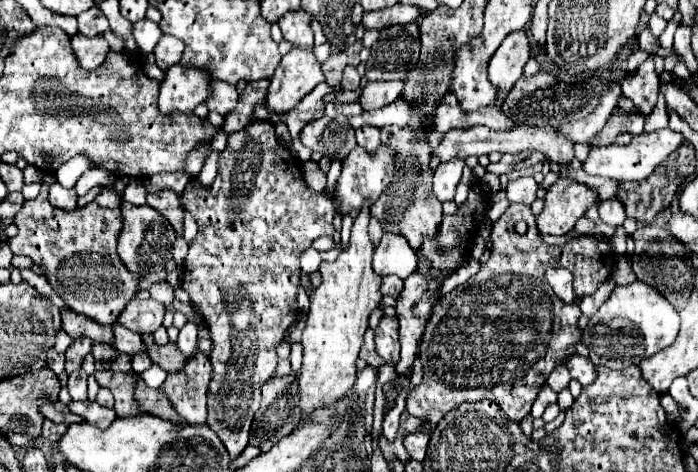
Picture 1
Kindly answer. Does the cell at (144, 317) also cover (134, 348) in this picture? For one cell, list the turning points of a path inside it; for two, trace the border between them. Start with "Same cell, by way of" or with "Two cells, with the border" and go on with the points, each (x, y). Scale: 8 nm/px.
Two cells, with the border (116, 323), (120, 323), (121, 326), (124, 326), (125, 328), (128, 328), (133, 332), (138, 332), (142, 335)

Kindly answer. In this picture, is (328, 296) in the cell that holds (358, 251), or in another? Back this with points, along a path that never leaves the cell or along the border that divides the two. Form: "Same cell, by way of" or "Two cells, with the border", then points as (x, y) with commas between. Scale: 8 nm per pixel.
Same cell, by way of (348, 281)

